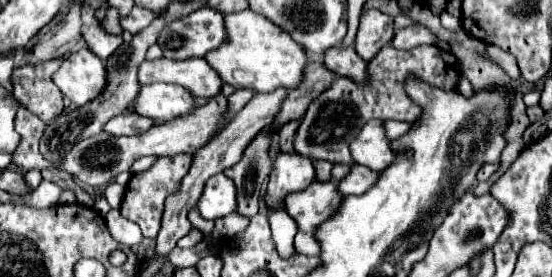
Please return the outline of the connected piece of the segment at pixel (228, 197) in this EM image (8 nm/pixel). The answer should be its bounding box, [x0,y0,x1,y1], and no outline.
[197,176,235,220]

